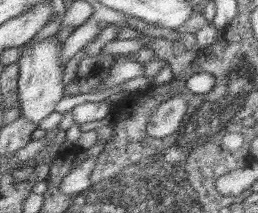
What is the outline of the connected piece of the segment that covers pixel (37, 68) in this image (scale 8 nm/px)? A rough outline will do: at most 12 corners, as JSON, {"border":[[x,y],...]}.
{"border":[[63,42],[19,50],[21,117],[38,125],[64,97]]}

